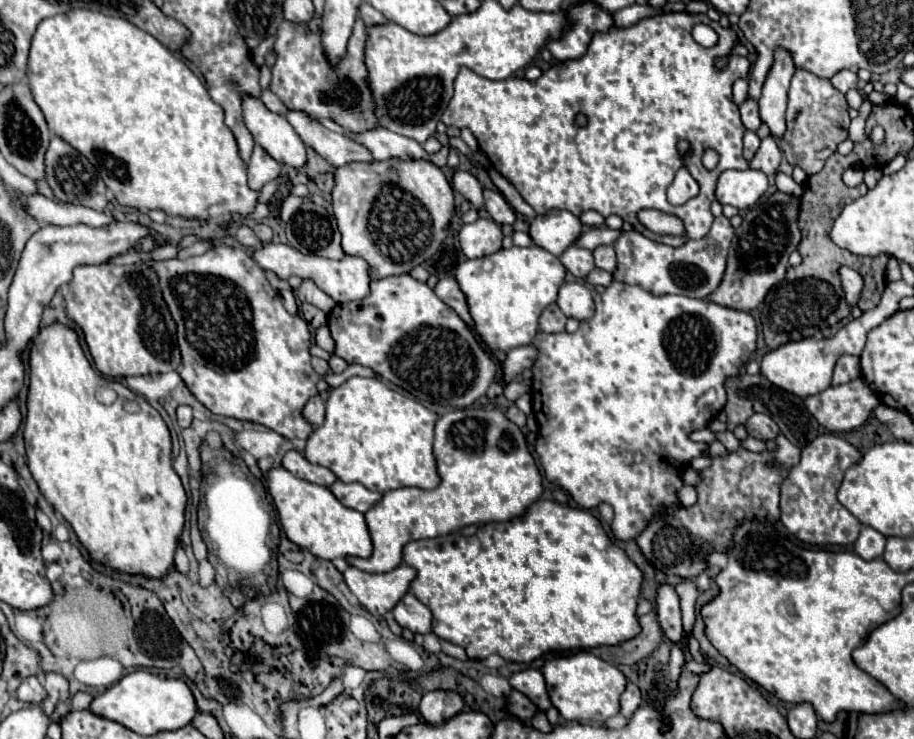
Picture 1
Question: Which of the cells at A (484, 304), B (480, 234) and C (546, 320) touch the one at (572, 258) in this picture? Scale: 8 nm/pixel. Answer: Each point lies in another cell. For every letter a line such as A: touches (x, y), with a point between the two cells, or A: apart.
A: touches (562, 263)
B: apart
C: apart

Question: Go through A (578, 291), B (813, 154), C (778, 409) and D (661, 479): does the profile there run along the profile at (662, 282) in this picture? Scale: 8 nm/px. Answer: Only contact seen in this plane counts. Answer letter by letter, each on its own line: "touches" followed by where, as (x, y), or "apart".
A: apart
B: apart
C: apart
D: touches (661, 294)

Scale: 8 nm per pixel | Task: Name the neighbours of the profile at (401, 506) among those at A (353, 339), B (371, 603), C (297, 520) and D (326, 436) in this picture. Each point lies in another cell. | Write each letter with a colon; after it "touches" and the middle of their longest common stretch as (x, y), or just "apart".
A: touches (460, 408)
B: touches (375, 572)
C: touches (371, 541)
D: touches (436, 467)

